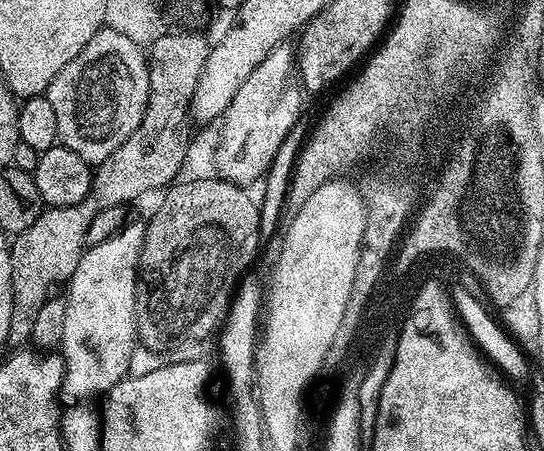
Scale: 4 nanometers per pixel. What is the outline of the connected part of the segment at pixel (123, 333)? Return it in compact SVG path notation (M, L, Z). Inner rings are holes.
M133 220L123 224L120 231L104 242L89 245L79 258L75 272L68 279L70 289L64 292L66 309L60 339L60 355L66 366L66 374L62 378L65 395L79 396L82 400L88 399L89 396L101 397L109 392L112 386L127 379L128 362L136 347L134 299L138 293L137 266L146 237L146 224Z

